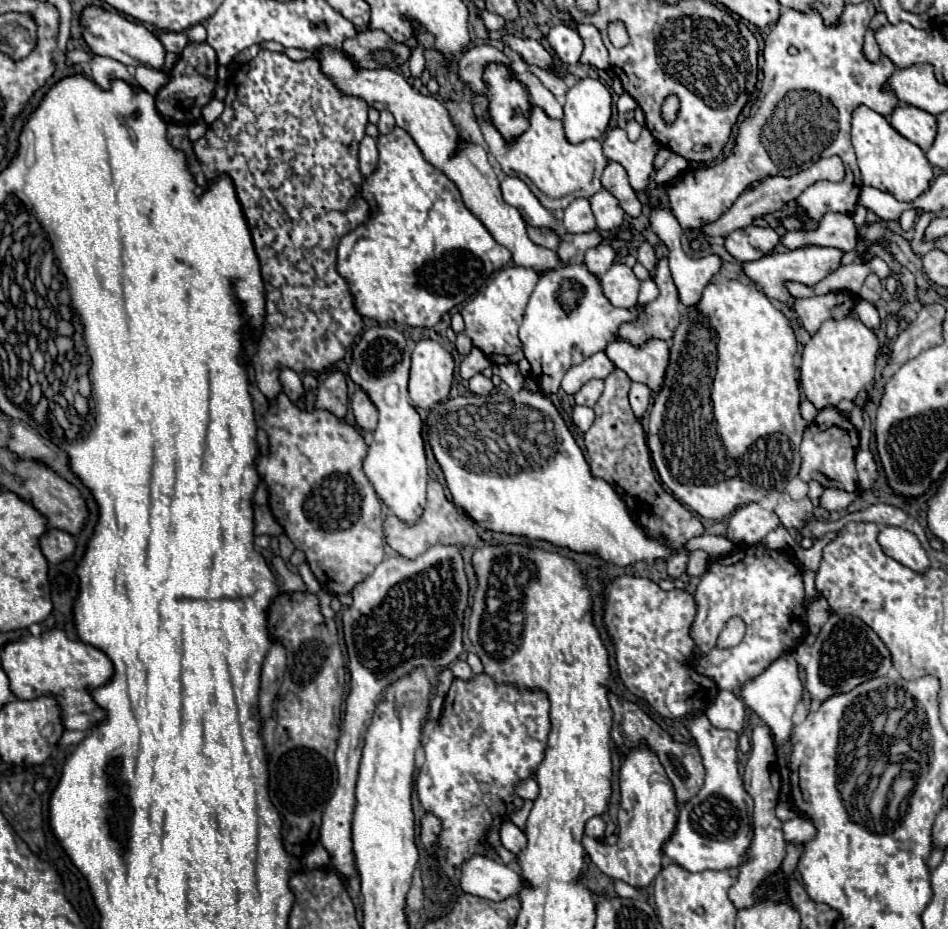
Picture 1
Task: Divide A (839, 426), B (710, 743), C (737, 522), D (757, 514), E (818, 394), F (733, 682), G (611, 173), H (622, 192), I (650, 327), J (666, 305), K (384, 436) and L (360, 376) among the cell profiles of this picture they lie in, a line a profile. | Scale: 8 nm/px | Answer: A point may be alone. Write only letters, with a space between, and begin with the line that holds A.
A
B
C D
E
F
G H
I J
K L

